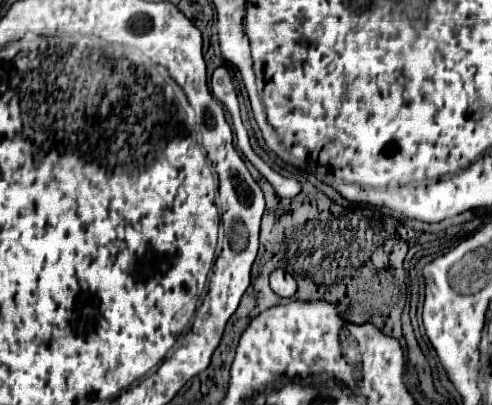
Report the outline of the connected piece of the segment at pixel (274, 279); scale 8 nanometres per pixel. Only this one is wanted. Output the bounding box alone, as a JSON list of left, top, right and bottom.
[271,269,297,297]

